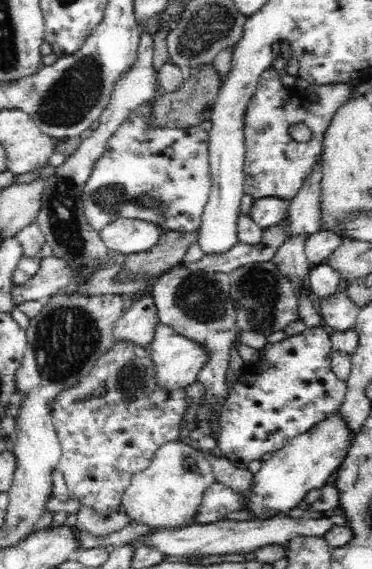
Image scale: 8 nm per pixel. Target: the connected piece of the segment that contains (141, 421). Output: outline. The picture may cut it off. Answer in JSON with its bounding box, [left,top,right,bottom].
[49,341,190,518]

